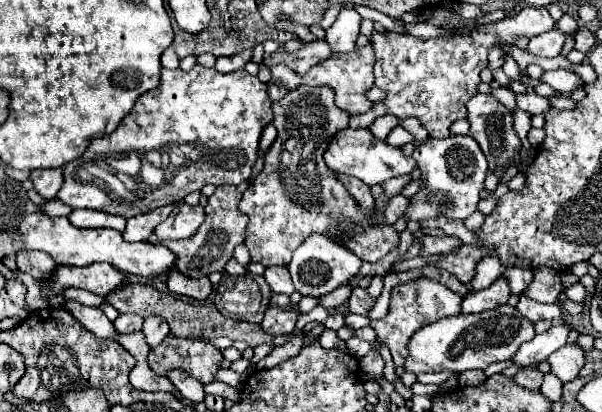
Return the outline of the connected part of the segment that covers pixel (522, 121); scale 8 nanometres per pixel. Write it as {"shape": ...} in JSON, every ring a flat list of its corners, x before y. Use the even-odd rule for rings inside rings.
{"shape":[[517,109,515,111,515,119,513,119,513,127,515,127,517,137,521,139,521,145,523,147,531,147,529,141,527,141,527,129,531,127,531,115,525,113,525,111,521,111,521,109]]}

